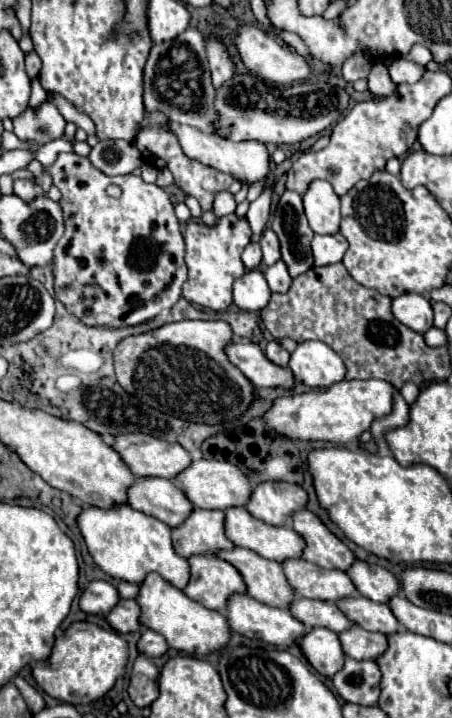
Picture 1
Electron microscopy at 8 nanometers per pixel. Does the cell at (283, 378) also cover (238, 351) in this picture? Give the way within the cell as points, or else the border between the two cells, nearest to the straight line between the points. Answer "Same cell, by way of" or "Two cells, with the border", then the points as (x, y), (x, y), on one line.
Same cell, by way of (259, 362)

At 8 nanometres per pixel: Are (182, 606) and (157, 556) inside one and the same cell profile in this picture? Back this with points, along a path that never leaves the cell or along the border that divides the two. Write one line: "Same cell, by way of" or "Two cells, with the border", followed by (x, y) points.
Two cells, with the border (140, 585), (148, 574), (155, 572), (160, 574), (172, 586), (176, 586), (176, 588), (184, 591)

